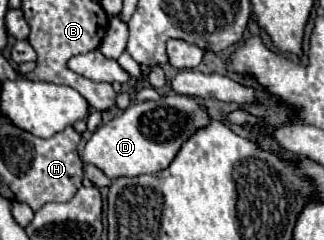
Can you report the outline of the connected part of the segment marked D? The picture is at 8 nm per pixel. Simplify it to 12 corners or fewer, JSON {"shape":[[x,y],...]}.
{"shape":[[187,95],[131,103],[81,159],[109,179],[159,173],[209,123]]}

